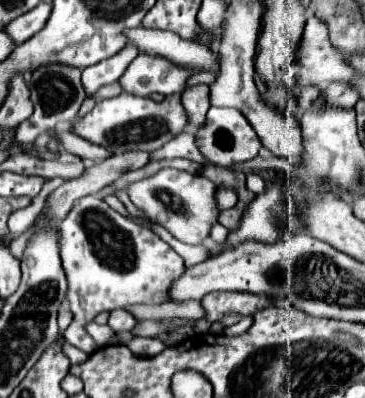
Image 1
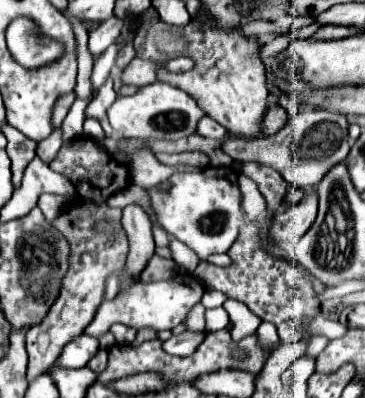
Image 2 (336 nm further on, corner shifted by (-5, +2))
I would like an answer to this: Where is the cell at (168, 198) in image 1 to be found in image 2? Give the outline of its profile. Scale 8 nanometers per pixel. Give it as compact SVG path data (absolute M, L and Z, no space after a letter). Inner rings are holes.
M208 166L198 172L176 172L166 178L164 184L168 184L168 190L162 186L148 188L150 204L160 226L192 248L200 260L206 260L210 254L228 252L238 236L240 226L244 224L236 168Z

